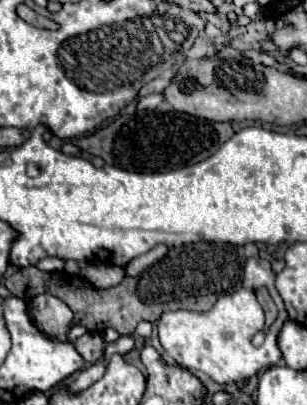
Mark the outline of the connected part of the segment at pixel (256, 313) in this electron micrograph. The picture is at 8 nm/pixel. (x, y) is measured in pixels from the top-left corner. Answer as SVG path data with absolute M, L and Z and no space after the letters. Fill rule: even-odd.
M248 258L244 264L244 278L242 286L234 294L220 296L210 312L188 312L188 310L176 310L176 312L164 312L158 320L158 336L164 350L170 354L170 358L190 372L204 372L214 382L228 386L228 384L248 384L248 378L256 376L262 370L268 370L276 364L280 364L280 350L276 344L278 332L282 324L288 320L284 302L280 300L280 294L274 288L274 272L270 268L270 262L264 258ZM256 288L268 288L274 304L278 306L278 318L268 328L266 340L262 346L254 346L252 338L260 330L264 330L264 310L256 300Z

